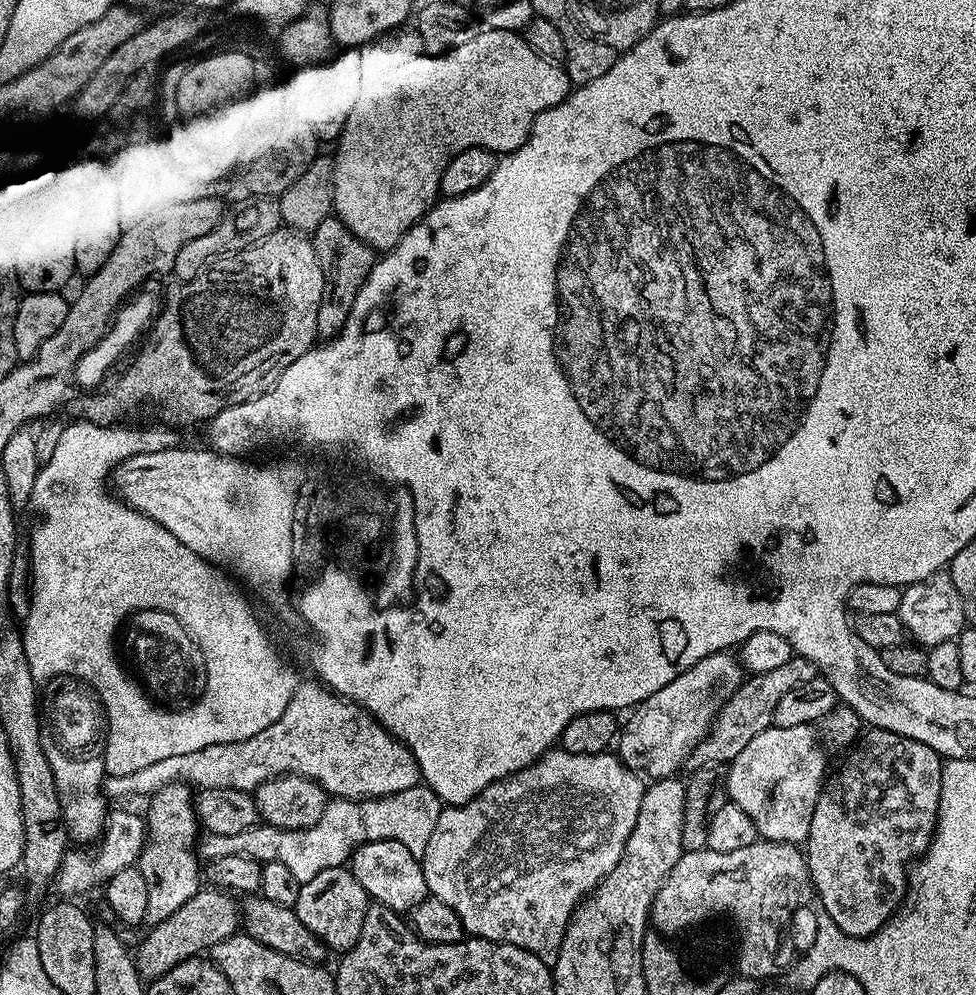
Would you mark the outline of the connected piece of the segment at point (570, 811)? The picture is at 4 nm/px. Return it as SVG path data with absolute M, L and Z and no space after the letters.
M553 747L543 756L537 757L532 764L513 773L512 776L506 776L502 780L495 780L493 784L488 784L486 790L479 792L473 800L465 804L441 807L438 820L434 822L434 832L430 834L430 842L426 842L426 850L422 857L422 867L429 893L442 902L446 902L450 910L454 910L454 914L462 922L464 931L469 937L493 940L496 944L513 944L533 952L539 960L555 961L556 952L560 948L572 911L624 855L624 846L636 825L645 787L641 773L626 767L619 755L611 751L598 754L570 754L564 748Z

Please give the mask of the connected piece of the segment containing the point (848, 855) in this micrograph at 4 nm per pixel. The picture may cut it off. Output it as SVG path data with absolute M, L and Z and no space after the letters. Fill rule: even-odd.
M873 727L863 733L862 739L848 754L848 761L837 770L836 777L833 780L831 777L821 788L814 806L814 818L810 818L810 834L806 841L808 875L811 887L814 892L816 888L828 911L825 913L829 919L846 934L871 936L897 915L898 909L905 903L905 893L910 888L910 865L924 855L932 833L936 831L936 817L940 815L942 757L914 738ZM852 828L864 831L865 838L872 843L874 851L880 852L880 860L888 869L876 868L866 873L864 880L856 880L852 873Z

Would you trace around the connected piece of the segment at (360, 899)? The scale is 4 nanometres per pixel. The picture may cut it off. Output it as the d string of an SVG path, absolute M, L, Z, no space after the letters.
M341 866L322 870L322 874L314 874L310 882L300 885L298 902L294 909L296 916L324 943L325 949L343 954L350 951L358 942L358 934L362 934L362 922L368 909L370 898L366 890L362 890L362 882L354 878L351 867Z

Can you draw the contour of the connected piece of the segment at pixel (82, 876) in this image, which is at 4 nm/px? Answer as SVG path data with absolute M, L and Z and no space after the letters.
M109 811L104 821L104 830L91 845L89 852L83 852L83 847L76 846L65 851L60 868L56 871L54 888L61 892L64 898L80 898L83 892L91 888L107 885L110 877L118 874L118 870L131 868L140 859L140 852L144 848L146 839L146 820L143 815L135 816L132 812Z

